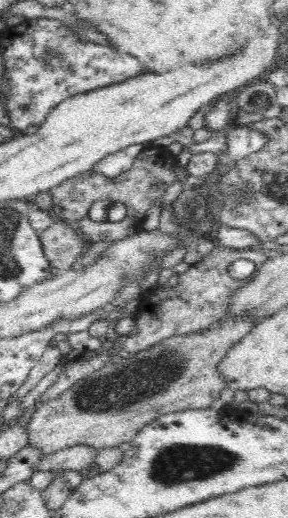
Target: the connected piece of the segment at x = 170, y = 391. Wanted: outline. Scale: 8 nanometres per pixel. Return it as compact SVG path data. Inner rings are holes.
M232 316L222 325L214 325L208 330L188 333L182 337L170 337L141 352L130 355L121 363L106 365L98 372L77 381L58 397L36 405L30 421L25 425L29 431L29 446L40 448L48 455L74 445L86 445L97 450L130 443L144 425L154 421L160 415L186 411L189 409L210 408L212 401L220 399L220 391L227 387L226 380L217 371L228 349L238 344L256 326L257 317Z

